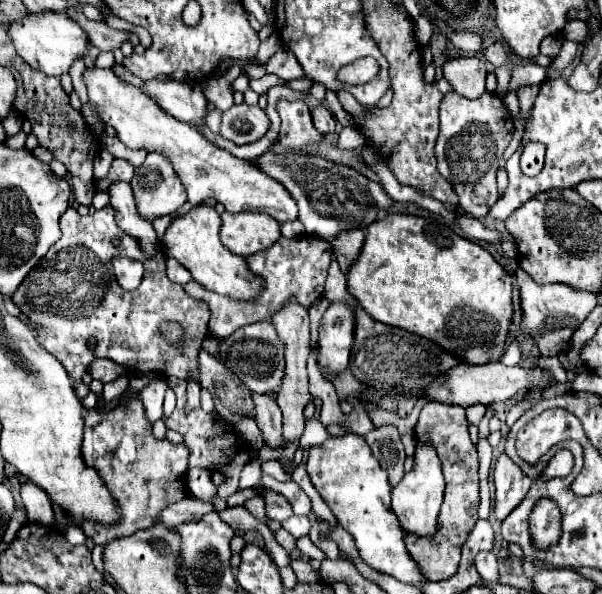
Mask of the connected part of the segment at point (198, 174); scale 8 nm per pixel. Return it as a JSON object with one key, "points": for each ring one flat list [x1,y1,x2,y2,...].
{"points":[[91,68,85,70,85,84,89,92,89,102,95,106,97,116,106,126,117,130,117,138,131,149,145,149,167,156,179,174,185,190,189,194,189,204,195,206,207,198,215,198,229,212,265,212,277,222,297,220,297,204,289,192,273,178,259,172,245,160,231,156,229,152,217,148,203,138,191,124,179,122,153,102,141,90,123,84,113,70]]}

